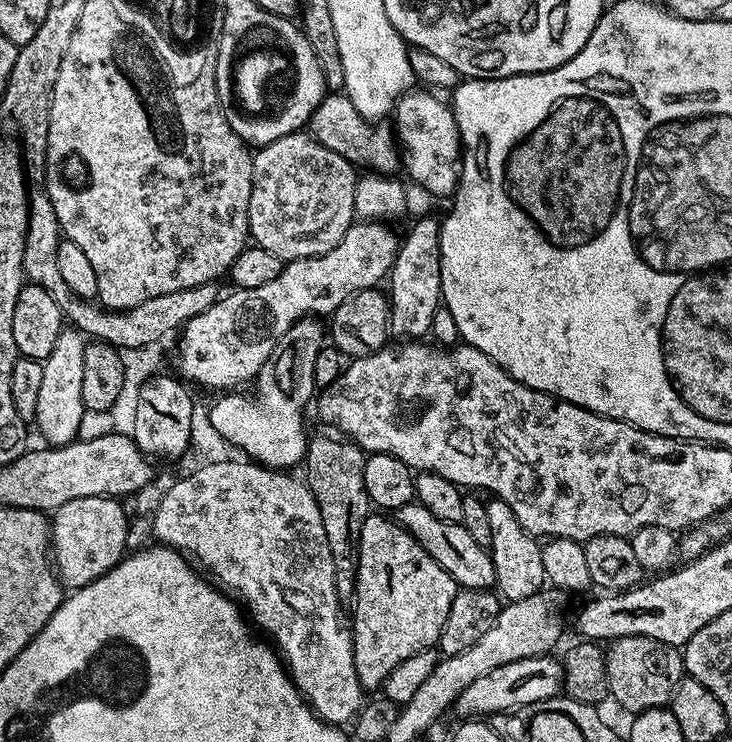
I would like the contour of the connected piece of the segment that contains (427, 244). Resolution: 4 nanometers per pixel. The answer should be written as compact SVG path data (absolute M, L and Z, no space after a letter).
M420 220L408 232L408 237L403 237L402 243L396 249L396 261L392 263L392 271L390 273L390 281L392 280L392 304L390 303L390 320L393 325L401 324L402 327L408 328L409 337L420 338L423 332L427 333L432 327L432 319L434 314L441 311L442 308L442 293L440 290L440 224L432 220Z

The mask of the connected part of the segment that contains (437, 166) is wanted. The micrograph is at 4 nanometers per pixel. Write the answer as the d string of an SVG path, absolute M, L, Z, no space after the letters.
M414 86L400 94L395 101L396 136L400 162L432 196L451 197L458 187L458 165L462 160L462 145L456 131L456 119L451 107L430 94L427 89Z

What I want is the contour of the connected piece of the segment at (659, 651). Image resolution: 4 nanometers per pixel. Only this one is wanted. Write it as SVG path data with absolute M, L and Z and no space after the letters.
M619 636L607 645L604 657L609 693L633 714L665 707L686 676L683 651L677 645L658 642L654 638Z

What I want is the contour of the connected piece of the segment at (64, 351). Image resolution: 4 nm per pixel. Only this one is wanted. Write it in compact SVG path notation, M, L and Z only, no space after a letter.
M61 331L54 350L42 361L42 387L38 389L34 424L40 427L41 434L48 439L45 441L52 446L69 444L71 440L77 439L85 410L82 402L82 362L86 340L79 331L71 331Z

